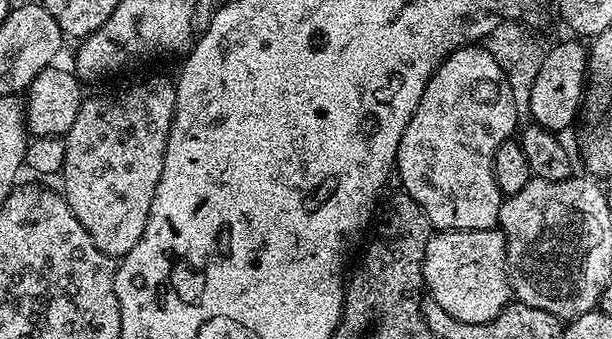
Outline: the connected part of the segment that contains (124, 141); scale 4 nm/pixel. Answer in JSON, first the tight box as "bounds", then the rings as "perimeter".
{"bounds":[62,77,176,259],"perimeter":[[[156,77],[153,81],[144,81],[141,85],[136,85],[133,89],[118,94],[117,97],[92,97],[89,101],[87,98],[80,102],[78,119],[74,119],[74,127],[70,127],[70,131],[64,137],[66,159],[62,170],[62,178],[64,177],[62,196],[67,201],[70,211],[74,211],[78,223],[82,223],[82,227],[86,227],[86,235],[90,235],[94,247],[98,247],[98,251],[102,251],[107,257],[113,259],[124,257],[134,247],[134,243],[138,243],[138,239],[142,239],[142,231],[146,231],[146,219],[150,215],[150,203],[154,203],[154,191],[158,187],[158,179],[162,175],[164,152],[166,151],[166,143],[170,135],[175,110],[176,86],[171,80],[167,81],[164,77]]]}

